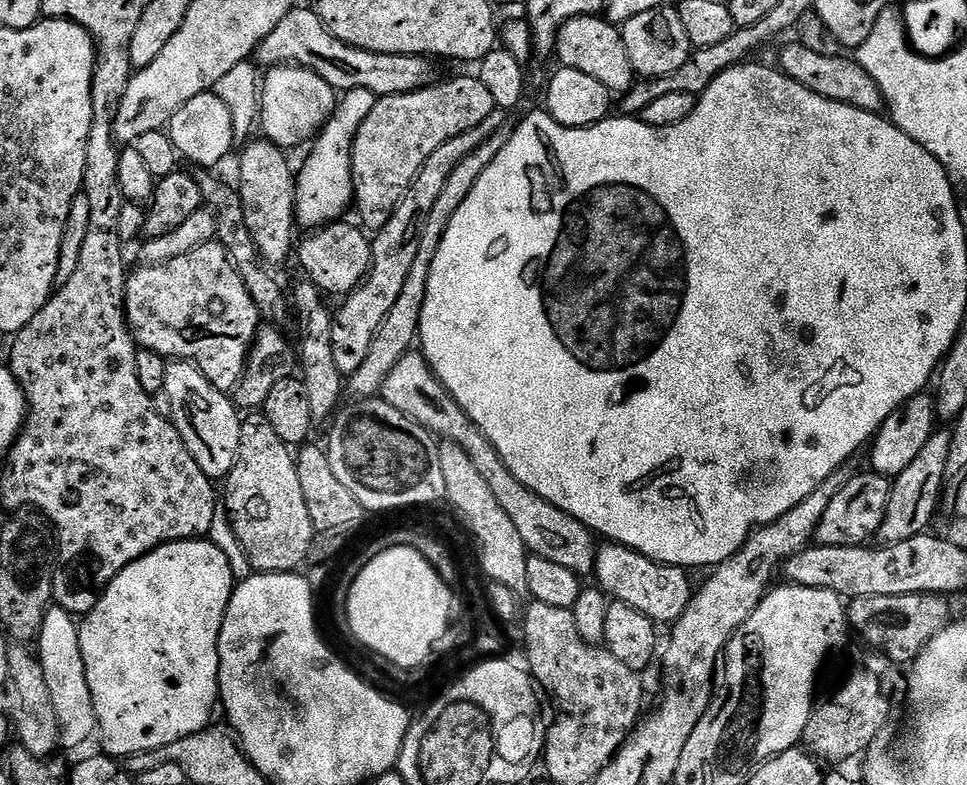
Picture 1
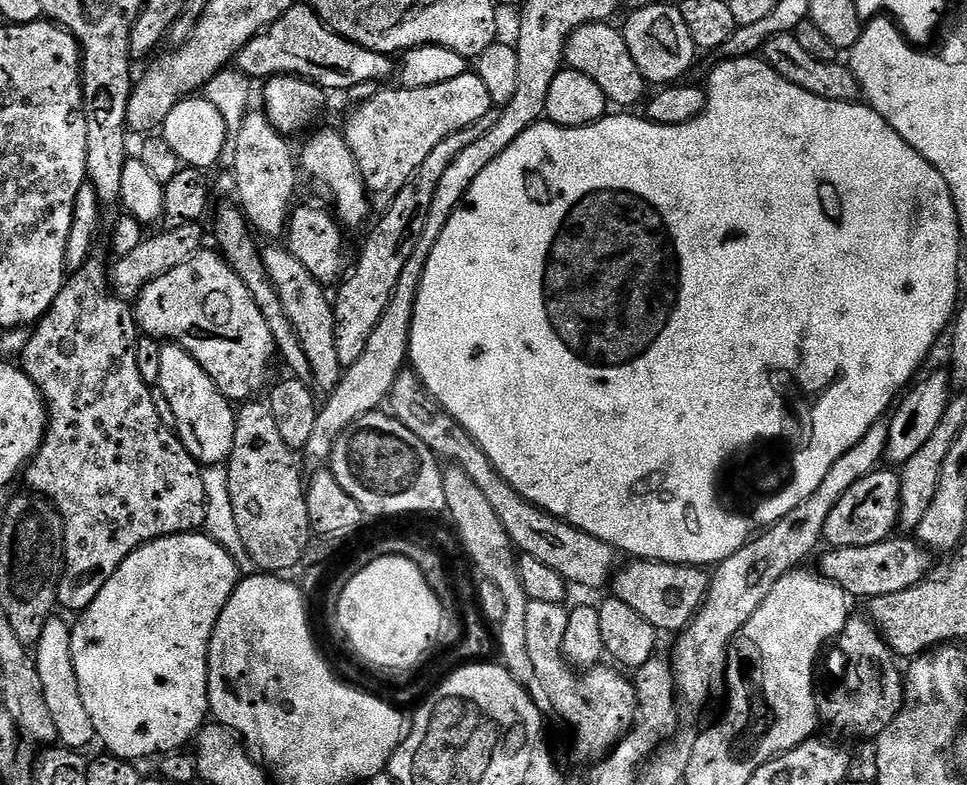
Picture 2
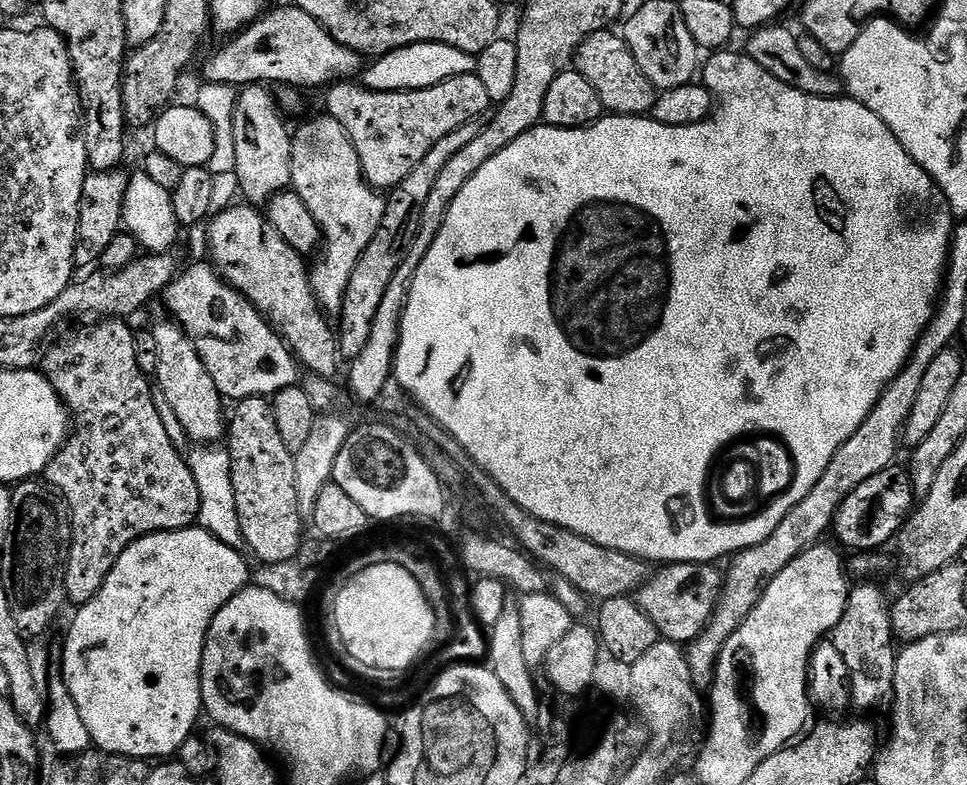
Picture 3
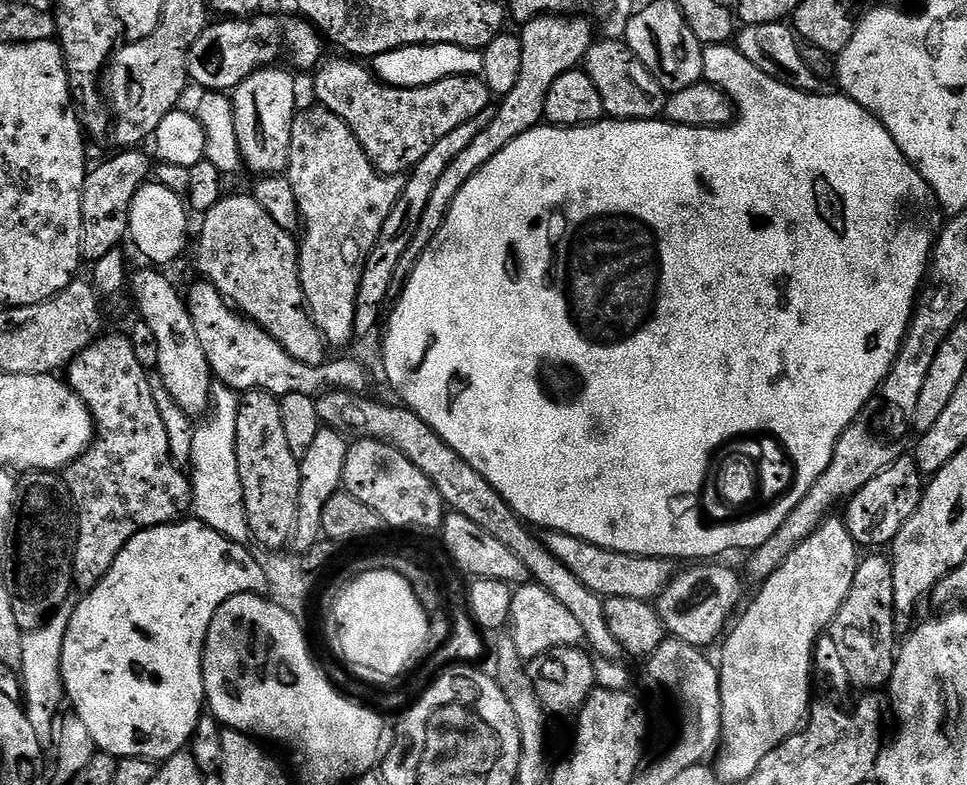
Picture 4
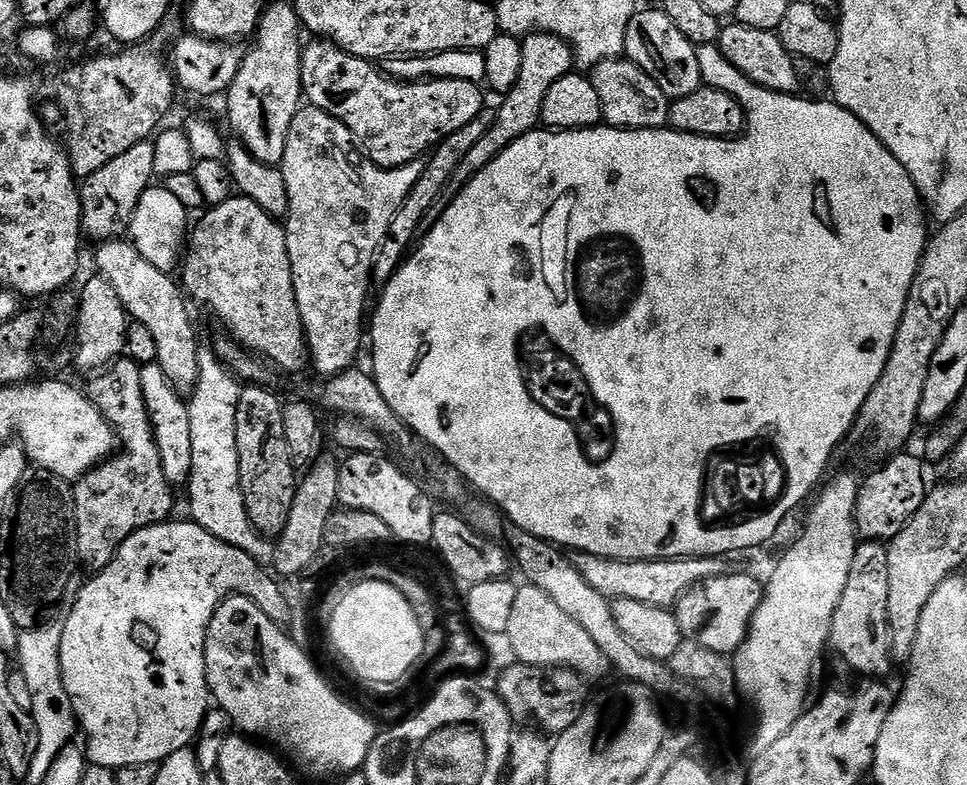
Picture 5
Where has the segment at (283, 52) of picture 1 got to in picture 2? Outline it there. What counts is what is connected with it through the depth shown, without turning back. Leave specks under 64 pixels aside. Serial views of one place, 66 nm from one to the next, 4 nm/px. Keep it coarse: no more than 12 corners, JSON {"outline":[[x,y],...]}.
{"outline":[[298,2],[246,42],[252,82],[379,85],[387,52],[343,40]]}

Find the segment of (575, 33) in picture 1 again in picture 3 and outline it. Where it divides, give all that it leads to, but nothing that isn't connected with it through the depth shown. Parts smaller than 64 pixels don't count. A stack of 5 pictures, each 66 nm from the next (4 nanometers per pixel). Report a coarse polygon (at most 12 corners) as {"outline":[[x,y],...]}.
{"outline":[[623,35],[578,46],[575,71],[605,113],[647,117],[658,90]]}

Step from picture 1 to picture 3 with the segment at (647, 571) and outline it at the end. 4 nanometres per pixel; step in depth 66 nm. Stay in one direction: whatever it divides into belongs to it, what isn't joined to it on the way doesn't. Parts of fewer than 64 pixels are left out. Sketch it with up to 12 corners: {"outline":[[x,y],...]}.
{"outline":[[715,563],[653,571],[634,599],[661,637],[704,633],[724,588]]}

